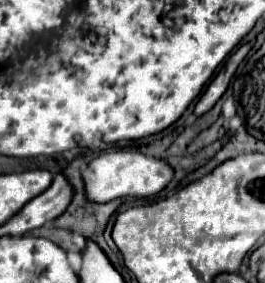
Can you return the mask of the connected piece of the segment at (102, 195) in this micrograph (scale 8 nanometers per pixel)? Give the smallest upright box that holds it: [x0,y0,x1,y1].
[83,153,173,203]

